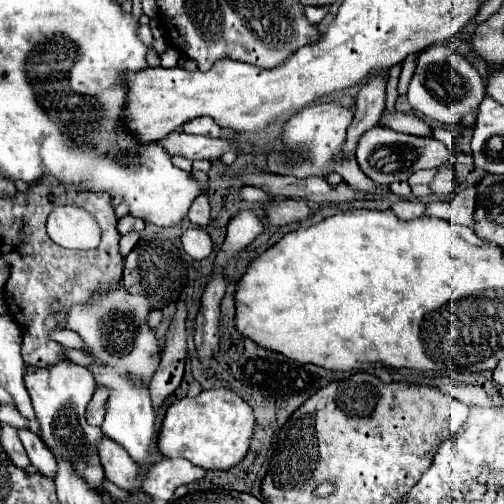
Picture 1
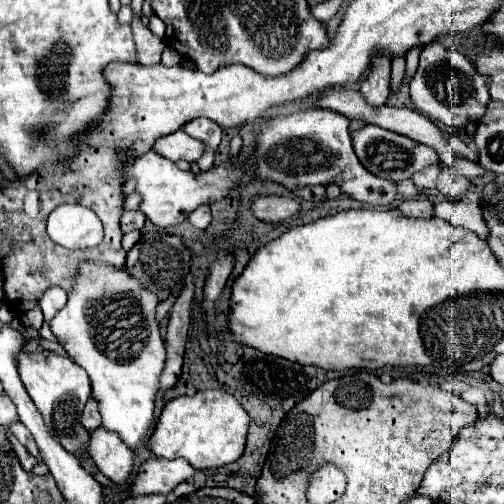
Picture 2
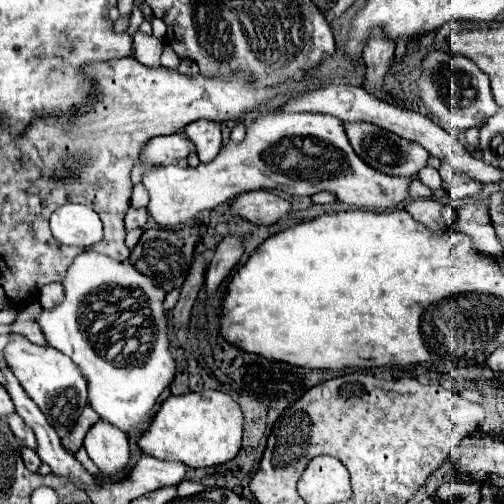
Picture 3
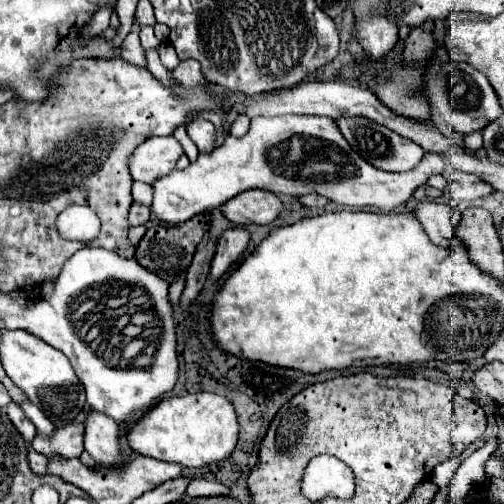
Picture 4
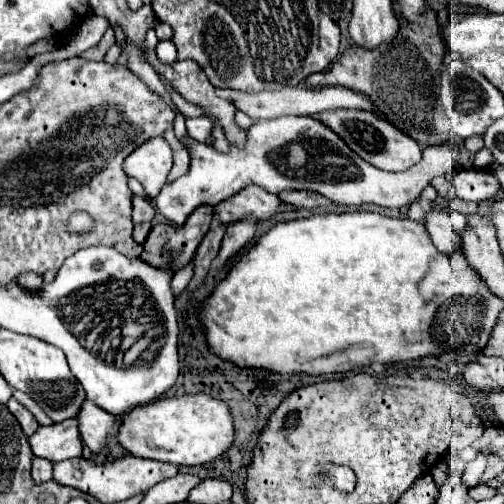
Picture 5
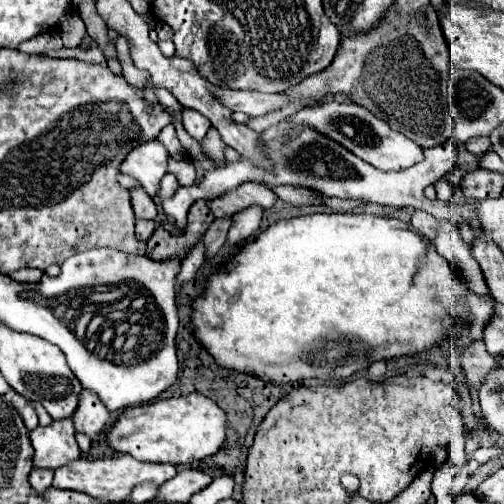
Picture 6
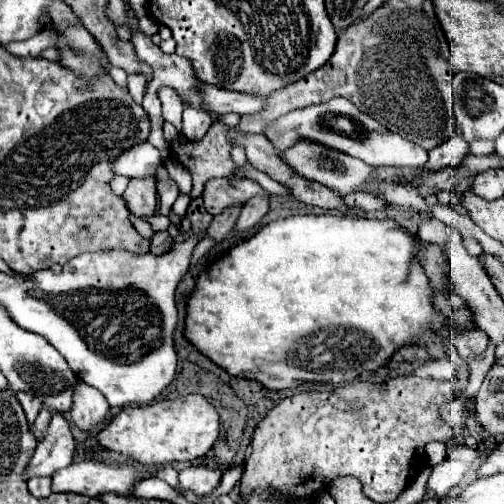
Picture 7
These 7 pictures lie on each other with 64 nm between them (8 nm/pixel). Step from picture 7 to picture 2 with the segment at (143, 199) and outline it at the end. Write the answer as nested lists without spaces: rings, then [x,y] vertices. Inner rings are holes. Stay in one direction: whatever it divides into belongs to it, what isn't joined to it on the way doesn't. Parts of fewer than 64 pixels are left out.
[[[132,210],[132,212],[124,212],[120,226],[122,226],[122,232],[130,232],[130,230],[142,230],[144,222],[146,222],[146,216],[140,210]]]

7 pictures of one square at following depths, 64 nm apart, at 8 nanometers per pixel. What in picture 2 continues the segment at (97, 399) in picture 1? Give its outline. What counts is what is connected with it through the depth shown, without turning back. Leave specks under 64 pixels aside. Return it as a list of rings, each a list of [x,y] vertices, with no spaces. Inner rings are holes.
[[[90,400],[82,412],[82,418],[80,418],[80,424],[86,428],[86,430],[96,430],[102,422],[102,416],[98,412],[98,404],[96,400]]]

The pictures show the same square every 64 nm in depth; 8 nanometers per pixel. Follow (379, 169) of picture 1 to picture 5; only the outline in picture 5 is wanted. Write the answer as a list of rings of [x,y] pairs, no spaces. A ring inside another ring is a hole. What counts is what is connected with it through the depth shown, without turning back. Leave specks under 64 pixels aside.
[[[340,108],[340,110],[326,110],[322,114],[312,116],[318,122],[322,122],[324,126],[328,126],[334,134],[338,134],[360,158],[364,158],[366,162],[370,162],[372,166],[380,168],[380,170],[390,170],[390,172],[400,172],[400,170],[408,170],[410,166],[414,166],[416,162],[420,162],[422,156],[422,148],[408,138],[406,134],[402,134],[400,130],[396,130],[392,124],[388,124],[386,120],[378,118],[372,112],[364,112],[364,110],[350,110],[350,108]]]

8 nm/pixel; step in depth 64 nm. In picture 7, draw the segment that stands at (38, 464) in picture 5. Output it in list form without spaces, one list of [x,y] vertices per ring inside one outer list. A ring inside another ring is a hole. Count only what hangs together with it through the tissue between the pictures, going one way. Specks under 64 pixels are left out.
[[[42,476],[42,478],[32,478],[32,480],[28,480],[28,490],[30,490],[32,496],[36,496],[36,498],[47,498],[52,493],[51,477]]]

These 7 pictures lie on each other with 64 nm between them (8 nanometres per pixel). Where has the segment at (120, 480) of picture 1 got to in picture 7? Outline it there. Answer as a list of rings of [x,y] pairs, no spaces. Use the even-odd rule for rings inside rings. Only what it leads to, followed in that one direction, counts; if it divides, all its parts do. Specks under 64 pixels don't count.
[[[78,380],[76,384],[72,400],[74,402],[70,408],[70,416],[80,430],[92,430],[96,424],[100,424],[106,418],[110,410],[106,398],[96,388],[84,384],[82,380]]]

